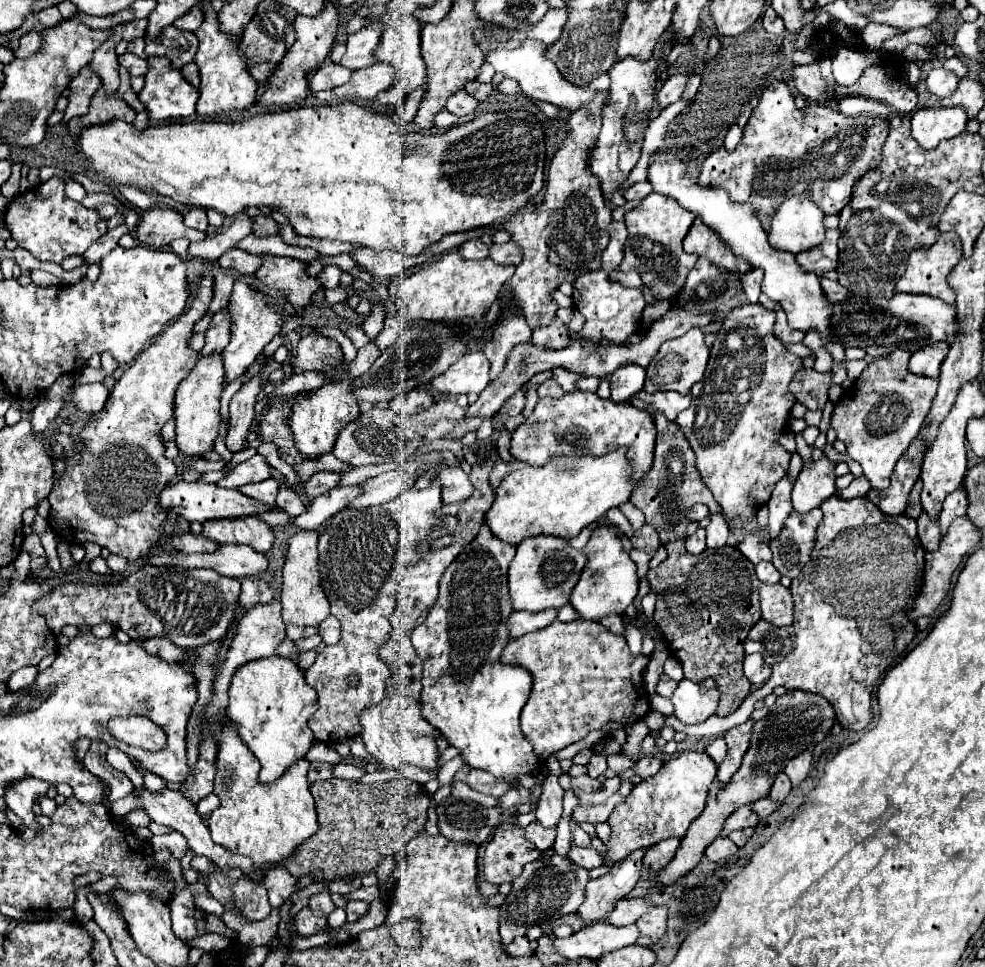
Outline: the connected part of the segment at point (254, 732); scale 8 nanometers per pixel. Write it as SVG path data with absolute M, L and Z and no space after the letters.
M273 655L267 659L255 659L255 663L245 663L235 671L229 687L227 717L239 725L243 743L247 743L259 759L261 783L275 781L291 763L305 757L315 741L307 727L307 721L315 711L317 691L307 685L303 671L291 659Z

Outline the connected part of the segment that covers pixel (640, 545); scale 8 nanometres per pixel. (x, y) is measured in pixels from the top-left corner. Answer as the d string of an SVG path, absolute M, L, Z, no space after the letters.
M643 525L641 529L635 531L635 535L631 537L631 543L635 549L641 549L645 553L657 553L659 549L659 535L651 525Z

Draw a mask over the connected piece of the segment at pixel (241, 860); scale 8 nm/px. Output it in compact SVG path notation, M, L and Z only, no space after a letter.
M141 789L141 791L135 791L141 795L141 805L145 807L147 815L151 817L151 821L155 823L161 823L161 825L169 825L173 827L175 831L179 831L181 835L185 835L185 839L189 841L189 847L195 855L205 855L209 857L219 869L223 871L231 871L231 869L241 869L243 875L247 877L247 871L251 871L251 859L247 859L245 855L231 855L231 851L227 851L227 847L217 847L217 843L213 843L211 839L211 831L209 827L203 823L203 817L197 813L197 805L195 803L189 803L187 797L183 797L179 791L163 791L159 795L147 791L147 789Z

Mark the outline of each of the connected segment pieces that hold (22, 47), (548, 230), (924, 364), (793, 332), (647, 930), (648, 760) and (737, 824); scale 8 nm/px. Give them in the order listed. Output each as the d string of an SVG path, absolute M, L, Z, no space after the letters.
M29 31L27 35L23 35L19 39L19 49L15 51L15 57L19 57L19 59L31 57L31 55L35 55L41 49L41 45L43 45L41 33L39 31Z
M575 111L569 115L567 125L569 129L547 171L543 201L531 211L515 213L505 223L513 241L523 247L523 263L517 265L507 285L531 327L549 325L557 311L551 293L563 281L575 281L579 275L601 269L601 255L609 243L607 227L613 221L611 211L603 203L599 179L589 171L587 163L601 129L601 119L591 121L587 111Z
M943 341L931 343L915 351L909 359L909 371L915 375L923 375L923 377L937 377L947 351L949 351L949 345Z
M781 309L777 311L777 321L775 321L773 333L775 333L775 337L779 337L785 345L789 345L789 343L801 343L801 341L805 339L805 333L803 333L803 331L789 327L787 317L785 317L785 313L783 313Z
M653 905L651 911L647 911L647 915L637 921L637 927L643 937L649 937L653 943L657 943L667 929L667 907Z
M641 757L637 763L635 763L635 773L641 775L643 779L655 775L659 769L661 769L663 761L657 759L657 757Z
M743 805L743 807L739 807L739 809L737 809L737 811L735 811L727 821L725 821L721 835L729 835L729 833L735 831L735 829L755 827L757 821L759 821L759 817L751 811L751 807L749 807L749 805Z

